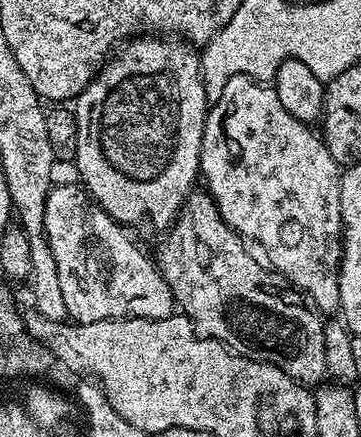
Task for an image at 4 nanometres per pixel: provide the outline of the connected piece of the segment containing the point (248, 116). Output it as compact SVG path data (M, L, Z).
M233 75L224 85L224 93L209 104L200 149L201 178L205 190L214 198L222 220L243 240L255 239L270 254L273 270L309 297L323 313L340 308L338 272L342 270L342 206L340 164L328 153L325 142L314 135L276 97L273 86Z

